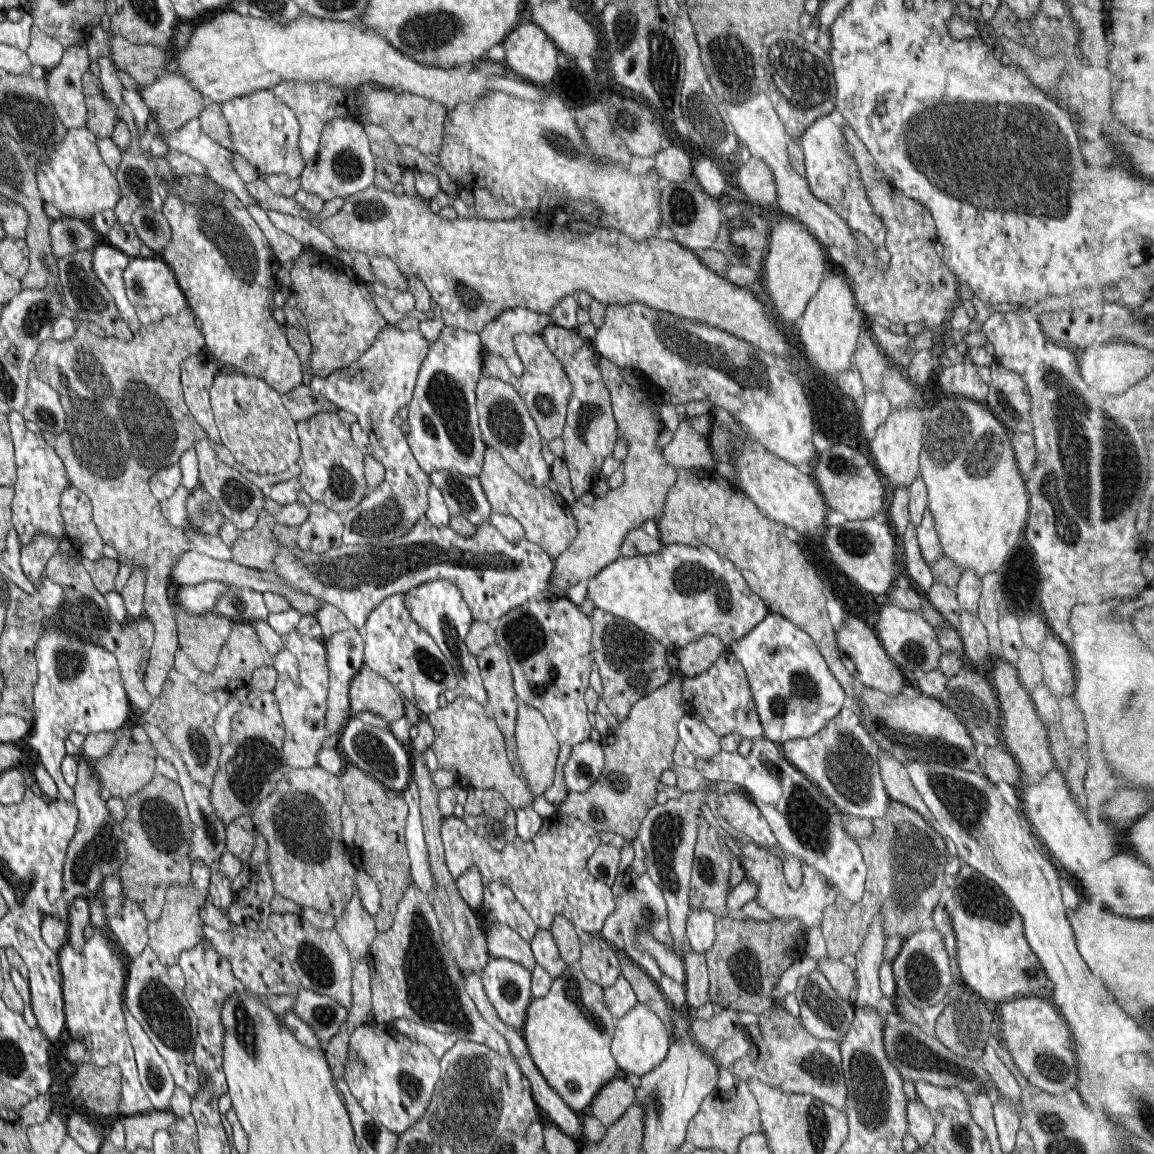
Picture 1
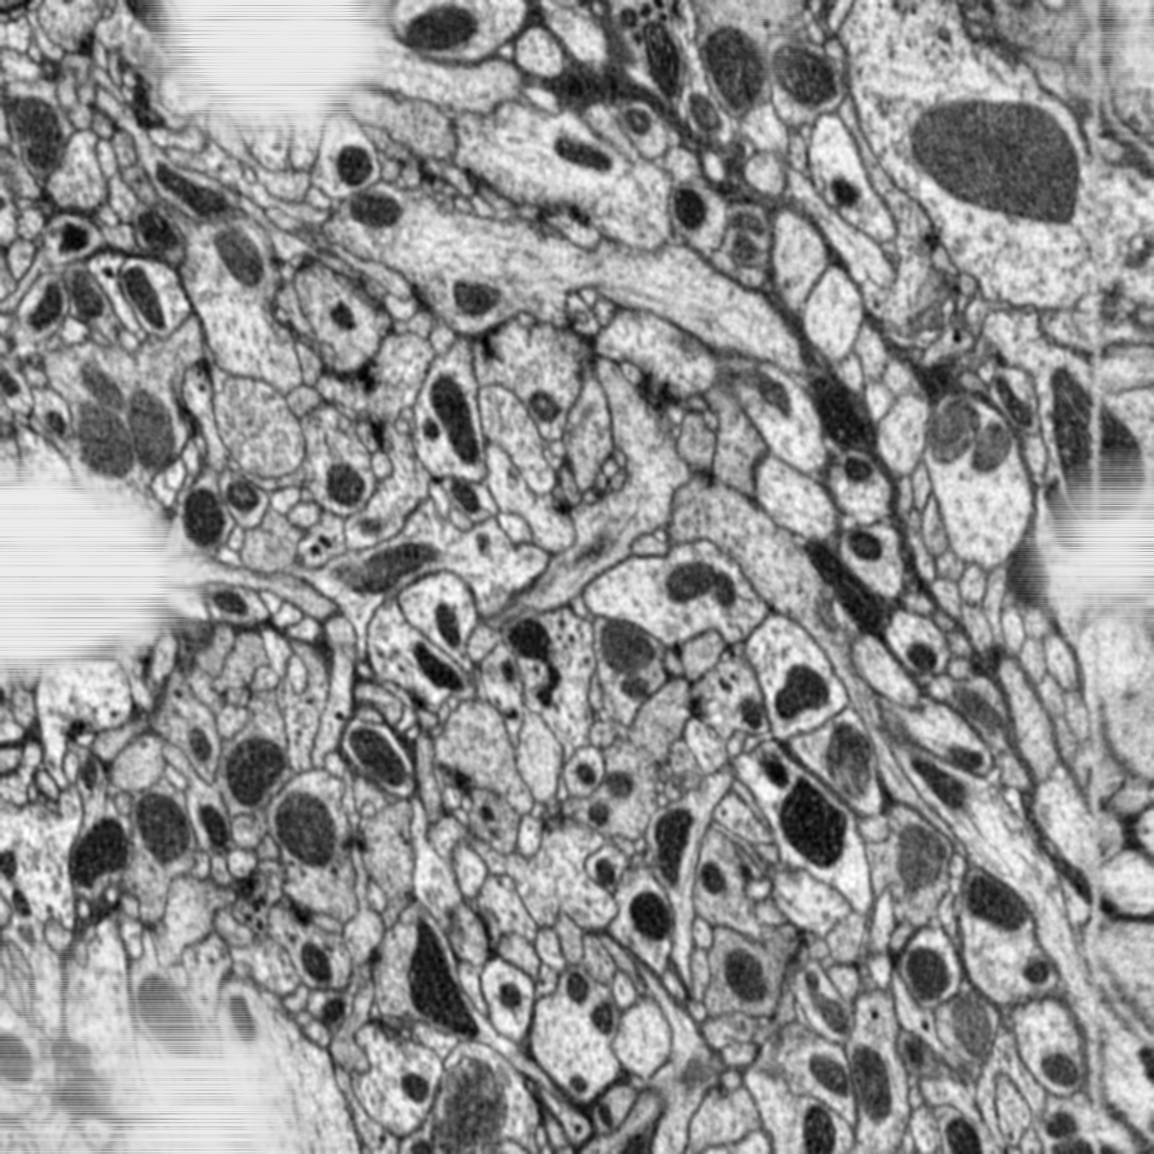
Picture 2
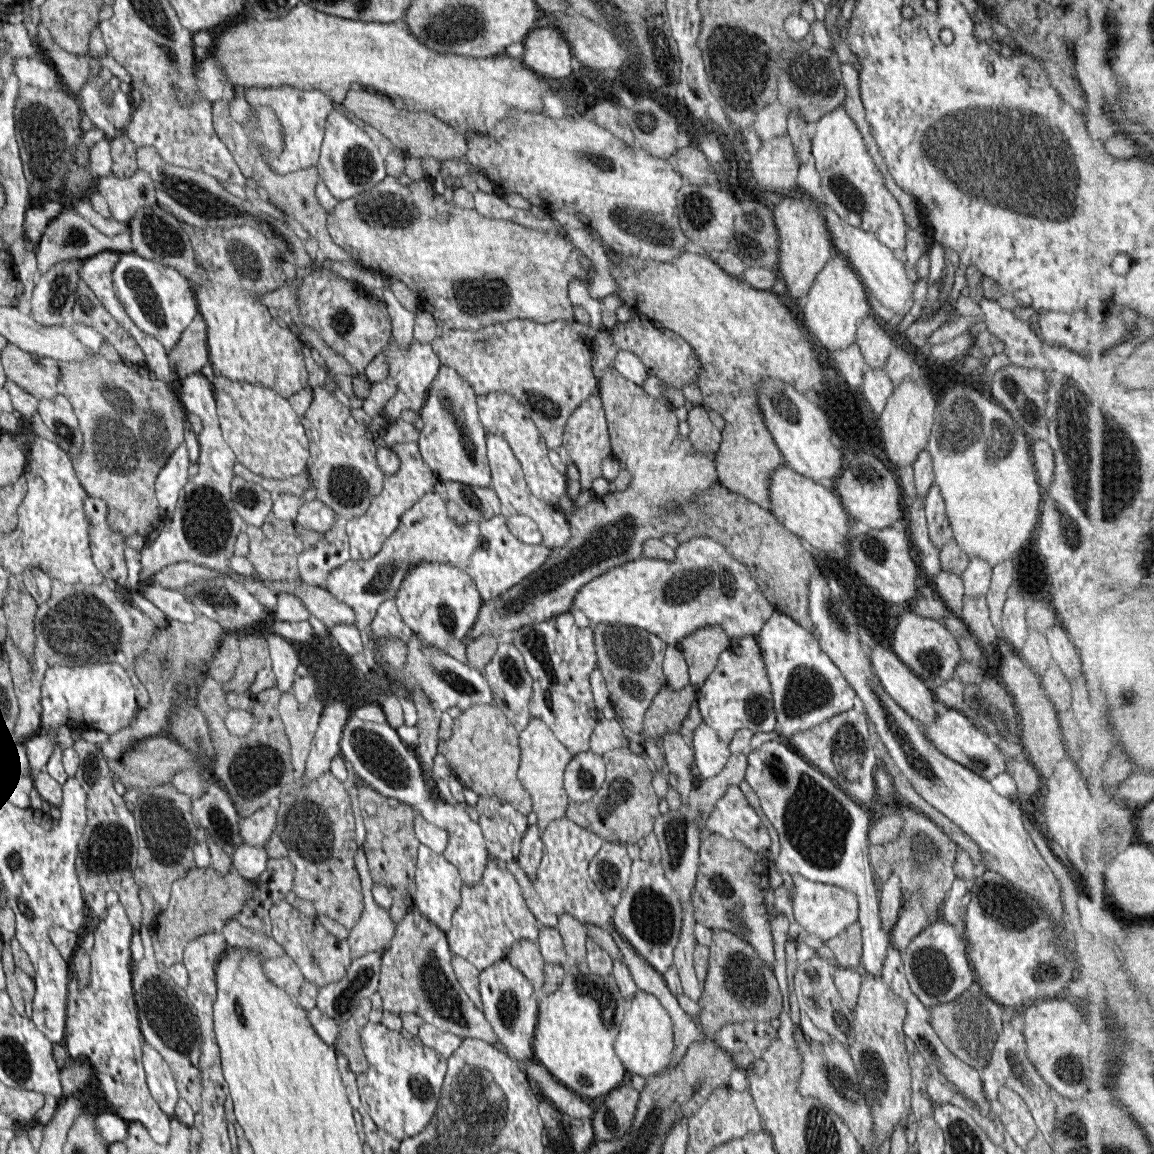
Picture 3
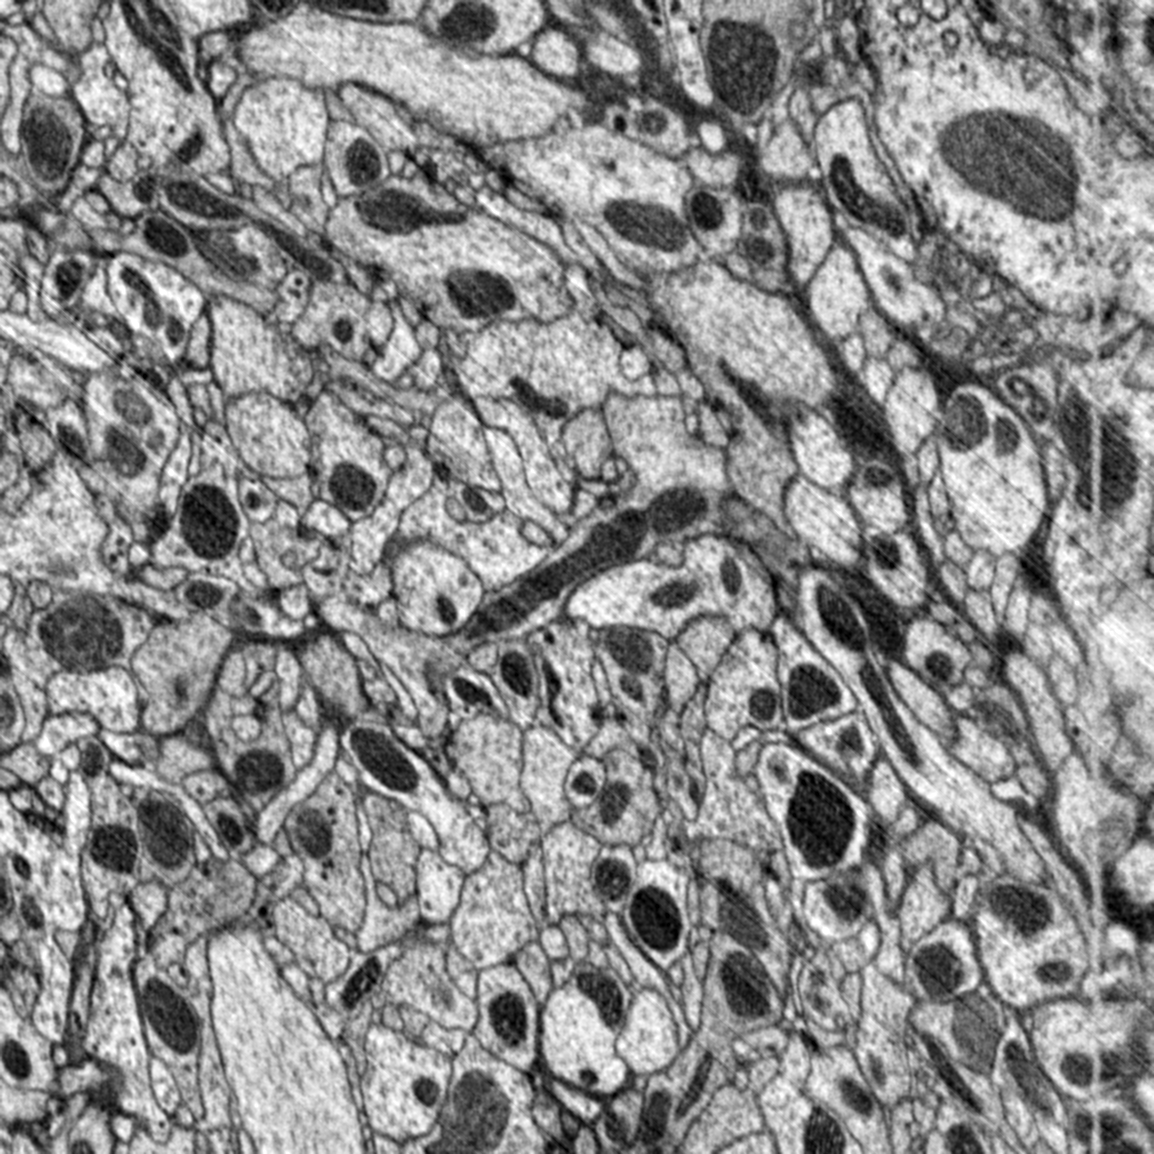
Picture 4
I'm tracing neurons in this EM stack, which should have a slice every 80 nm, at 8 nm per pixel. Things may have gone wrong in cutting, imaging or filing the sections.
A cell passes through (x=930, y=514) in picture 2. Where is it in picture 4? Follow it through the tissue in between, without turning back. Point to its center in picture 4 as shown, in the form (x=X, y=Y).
(x=939, y=505)

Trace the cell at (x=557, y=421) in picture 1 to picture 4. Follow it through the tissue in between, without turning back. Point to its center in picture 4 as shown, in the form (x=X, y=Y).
(x=555, y=369)

